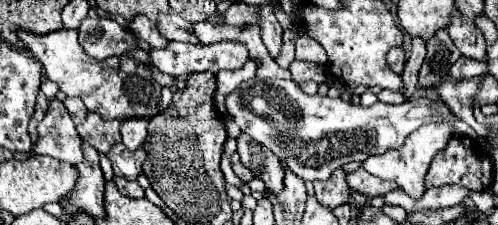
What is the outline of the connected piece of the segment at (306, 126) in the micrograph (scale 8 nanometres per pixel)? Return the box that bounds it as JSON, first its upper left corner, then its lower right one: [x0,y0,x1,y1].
[226,78,477,180]

